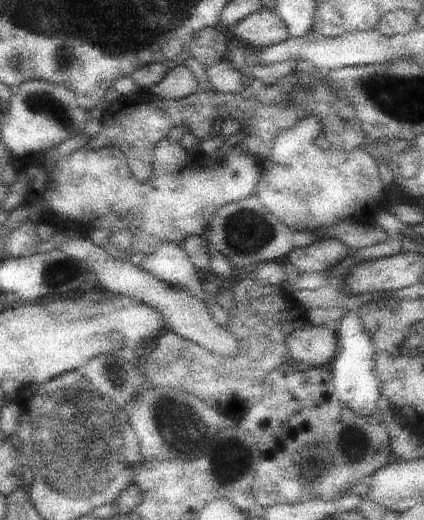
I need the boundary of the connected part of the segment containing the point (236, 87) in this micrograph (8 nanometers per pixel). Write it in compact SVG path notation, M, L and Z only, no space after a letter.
M227 58L223 62L217 62L207 68L207 78L213 84L215 92L225 92L225 94L239 94L245 90L249 84L249 78L231 64L233 60Z

